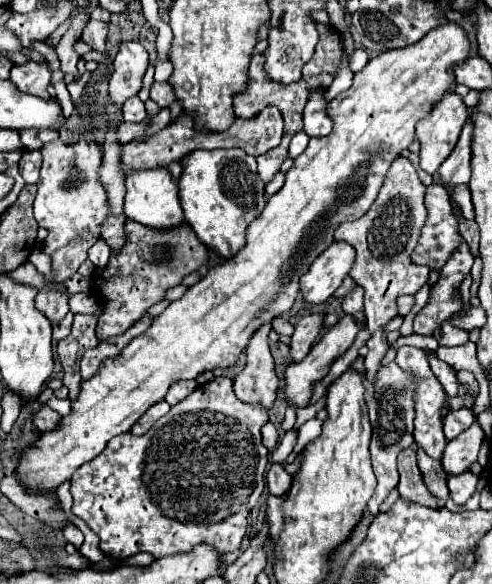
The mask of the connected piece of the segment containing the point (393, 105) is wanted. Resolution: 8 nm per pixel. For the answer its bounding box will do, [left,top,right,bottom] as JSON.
[18,22,470,488]

